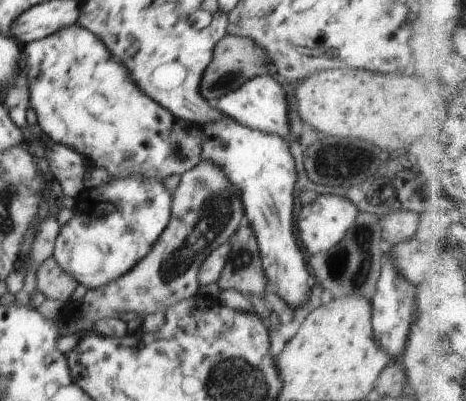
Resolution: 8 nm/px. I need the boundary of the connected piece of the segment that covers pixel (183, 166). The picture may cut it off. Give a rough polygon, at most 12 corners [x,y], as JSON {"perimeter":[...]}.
{"perimeter":[[92,31],[23,46],[43,133],[115,180],[202,160]]}

